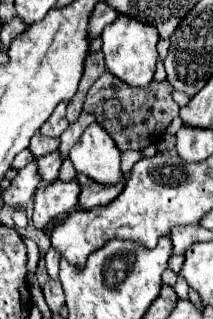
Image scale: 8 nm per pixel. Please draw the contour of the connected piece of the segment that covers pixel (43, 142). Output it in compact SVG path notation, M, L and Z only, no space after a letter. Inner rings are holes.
M34 134L28 150L32 152L34 158L42 158L44 154L58 150L58 146L60 146L60 138L48 138L48 136L42 136L42 134Z

